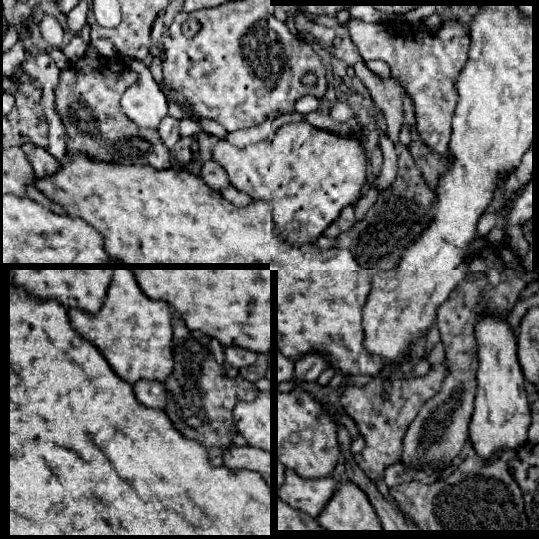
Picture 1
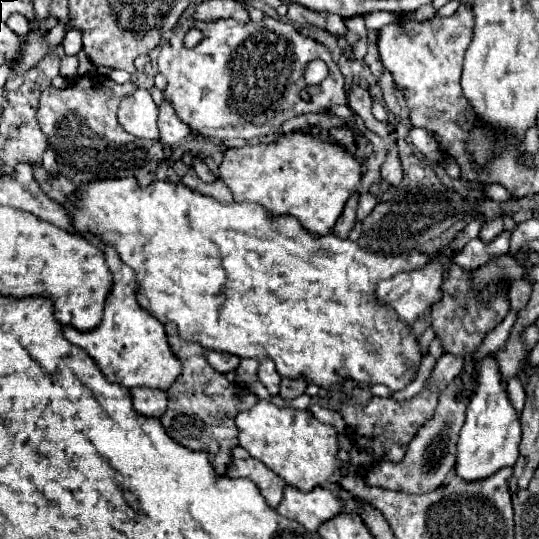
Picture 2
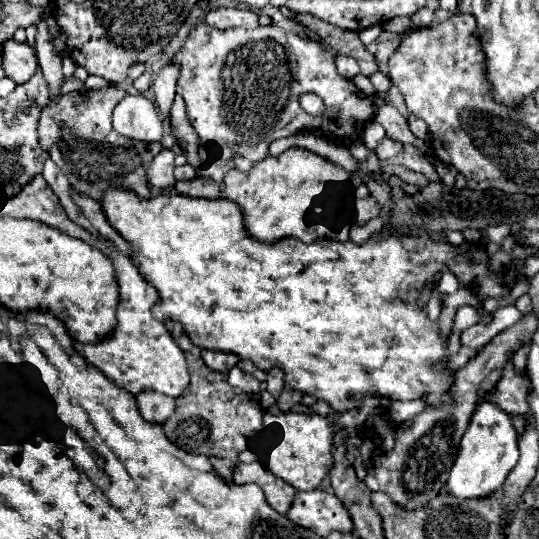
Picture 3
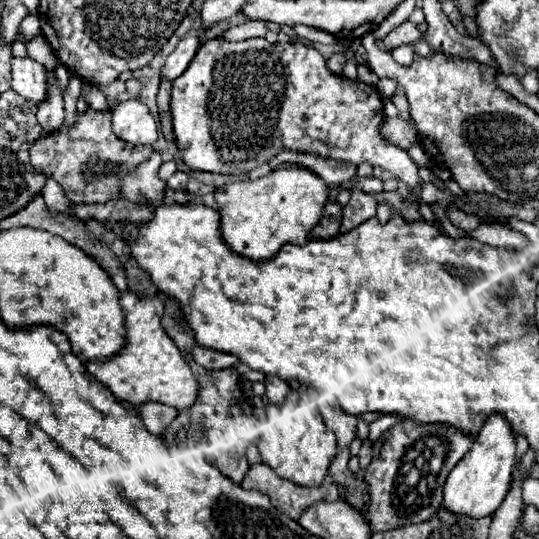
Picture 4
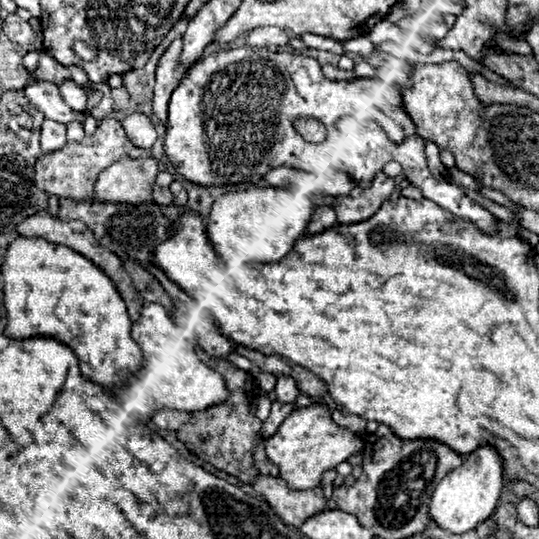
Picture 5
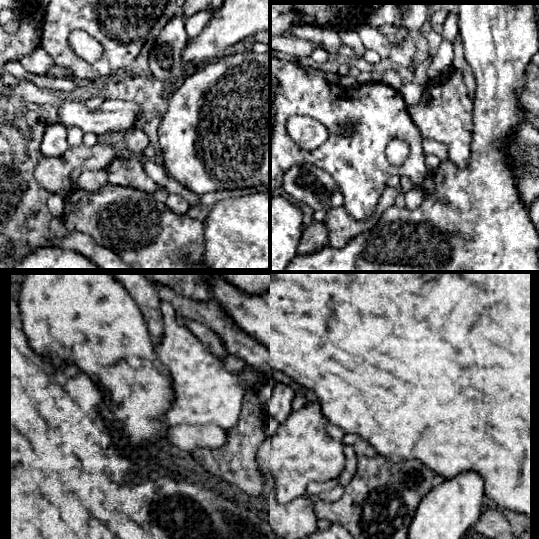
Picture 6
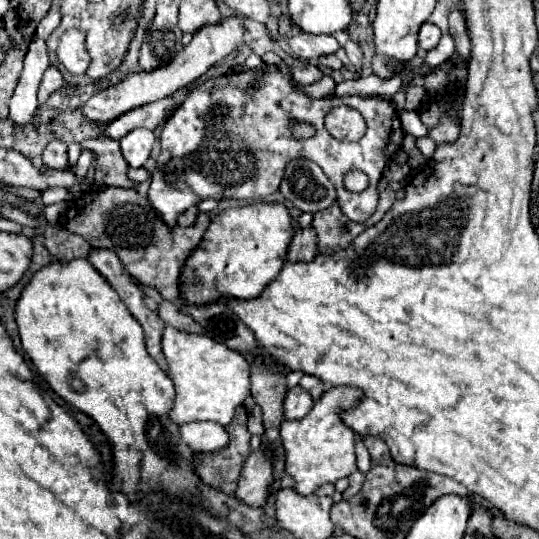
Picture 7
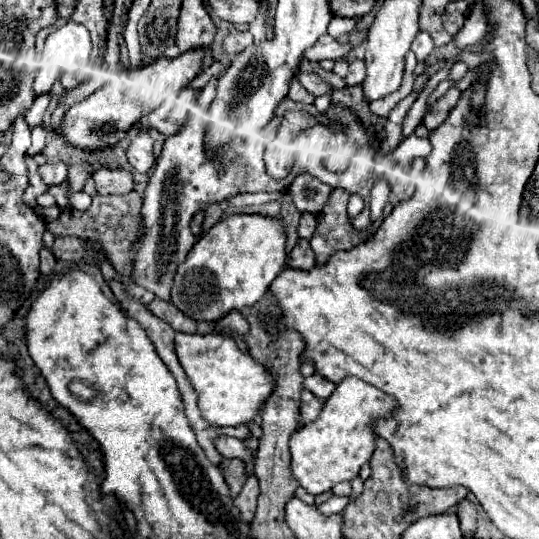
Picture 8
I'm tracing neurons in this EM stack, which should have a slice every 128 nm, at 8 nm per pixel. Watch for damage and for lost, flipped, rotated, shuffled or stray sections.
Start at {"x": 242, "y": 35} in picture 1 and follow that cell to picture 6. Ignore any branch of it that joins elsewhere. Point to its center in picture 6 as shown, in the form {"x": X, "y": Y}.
{"x": 223, "y": 129}

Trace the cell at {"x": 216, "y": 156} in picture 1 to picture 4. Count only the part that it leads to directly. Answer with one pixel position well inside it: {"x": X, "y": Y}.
{"x": 258, "y": 217}

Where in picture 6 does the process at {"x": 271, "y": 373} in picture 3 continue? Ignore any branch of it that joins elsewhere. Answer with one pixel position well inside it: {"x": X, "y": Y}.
{"x": 280, "y": 401}

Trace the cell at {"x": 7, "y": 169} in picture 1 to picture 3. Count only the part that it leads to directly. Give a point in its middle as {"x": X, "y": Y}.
{"x": 36, "y": 201}

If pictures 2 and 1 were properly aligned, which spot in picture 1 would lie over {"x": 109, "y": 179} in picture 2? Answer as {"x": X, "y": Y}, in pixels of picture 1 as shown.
{"x": 112, "y": 172}

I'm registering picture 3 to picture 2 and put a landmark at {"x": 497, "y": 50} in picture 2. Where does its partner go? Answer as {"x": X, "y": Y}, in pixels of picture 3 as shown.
{"x": 497, "y": 50}

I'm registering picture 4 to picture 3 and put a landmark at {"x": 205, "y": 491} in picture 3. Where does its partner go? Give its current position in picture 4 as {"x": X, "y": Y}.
{"x": 210, "y": 488}

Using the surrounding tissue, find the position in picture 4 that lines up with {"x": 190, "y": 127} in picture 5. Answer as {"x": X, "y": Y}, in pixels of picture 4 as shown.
{"x": 187, "y": 127}

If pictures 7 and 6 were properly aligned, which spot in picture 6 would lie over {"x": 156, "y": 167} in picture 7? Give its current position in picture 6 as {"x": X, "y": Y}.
{"x": 154, "y": 165}

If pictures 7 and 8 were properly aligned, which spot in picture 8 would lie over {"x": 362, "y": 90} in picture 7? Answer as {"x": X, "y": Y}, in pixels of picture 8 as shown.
{"x": 358, "y": 89}

